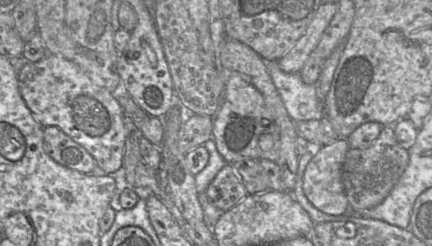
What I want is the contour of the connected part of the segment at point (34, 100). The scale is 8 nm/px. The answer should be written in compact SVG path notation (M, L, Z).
M48 54L36 62L27 61L18 73L18 85L33 117L43 127L59 127L85 148L93 156L97 166L107 174L114 174L123 166L125 143L128 136L123 108L111 92L94 84L74 62L56 54Z

